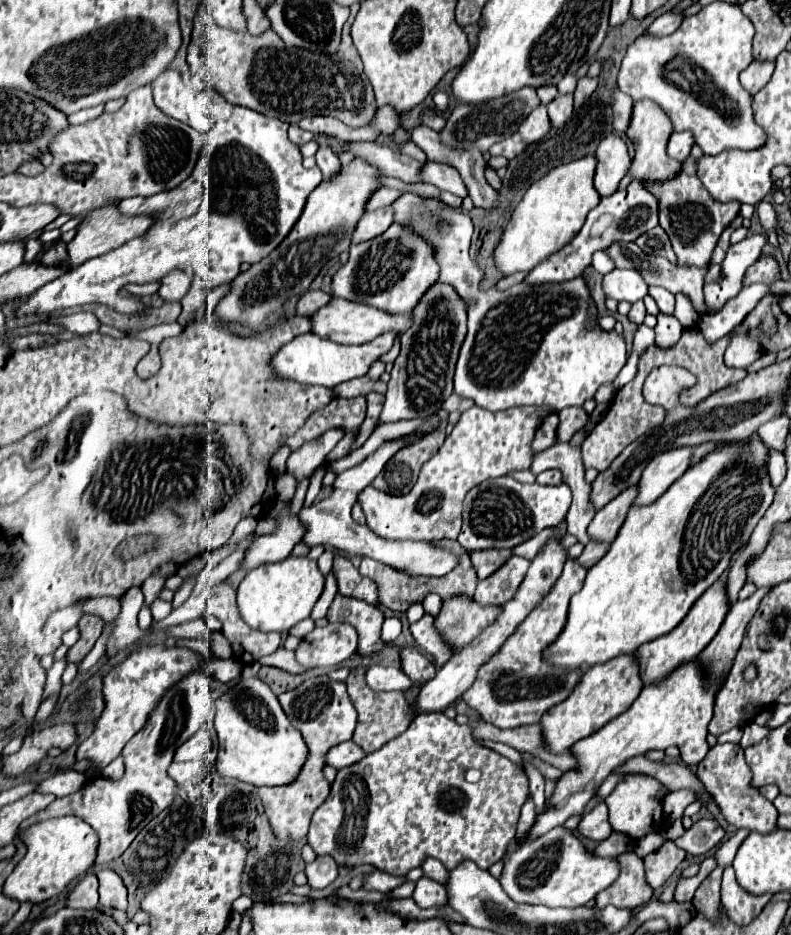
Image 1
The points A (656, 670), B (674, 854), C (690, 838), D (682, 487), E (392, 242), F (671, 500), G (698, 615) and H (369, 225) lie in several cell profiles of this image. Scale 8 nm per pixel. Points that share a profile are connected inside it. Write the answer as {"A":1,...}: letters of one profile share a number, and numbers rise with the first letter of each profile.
{"A":1,"B":2,"C":3,"D":4,"E":5,"F":4,"G":1,"H":6}

